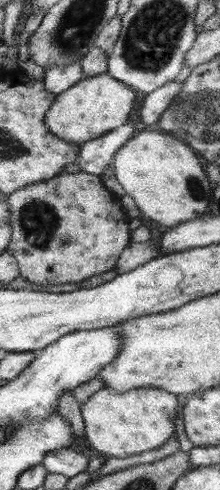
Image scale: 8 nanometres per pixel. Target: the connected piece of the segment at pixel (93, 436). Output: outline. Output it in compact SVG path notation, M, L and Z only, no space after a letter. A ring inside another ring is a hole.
M101 388L80 404L87 443L108 458L125 458L163 446L175 434L178 395L157 388L140 388L113 393Z

